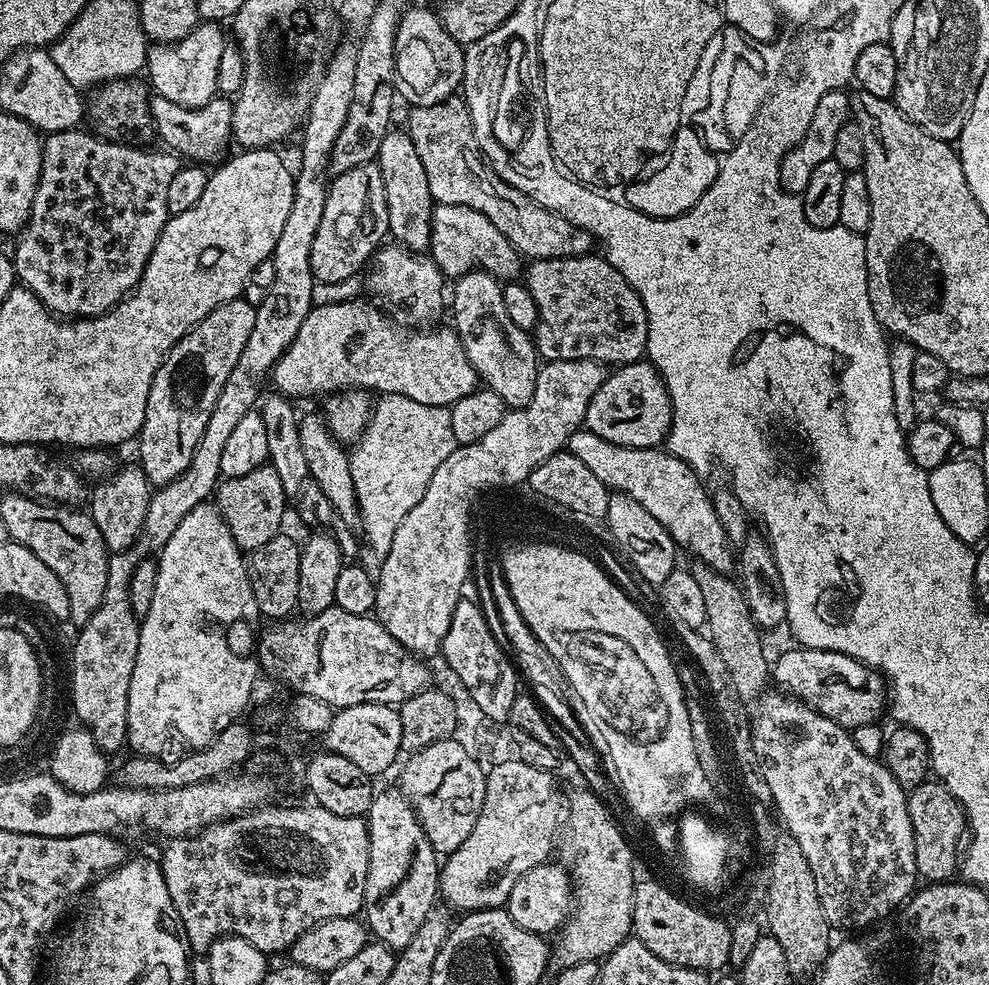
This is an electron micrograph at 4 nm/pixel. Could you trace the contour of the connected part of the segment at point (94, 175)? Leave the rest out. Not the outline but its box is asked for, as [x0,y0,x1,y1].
[14,131,182,318]

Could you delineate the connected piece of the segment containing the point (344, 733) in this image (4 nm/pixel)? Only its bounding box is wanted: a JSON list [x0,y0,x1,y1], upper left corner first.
[322,704,402,778]

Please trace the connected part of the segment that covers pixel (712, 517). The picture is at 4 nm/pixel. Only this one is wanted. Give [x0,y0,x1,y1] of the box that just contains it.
[567,430,734,574]

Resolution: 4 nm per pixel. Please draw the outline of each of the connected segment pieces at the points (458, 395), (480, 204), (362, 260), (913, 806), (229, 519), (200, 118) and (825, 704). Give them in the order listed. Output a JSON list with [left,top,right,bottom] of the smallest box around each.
[[270,298,478,408],[406,95,594,260],[311,162,389,284],[907,782,966,882],[214,466,286,554],[150,95,233,162],[774,646,886,730]]

